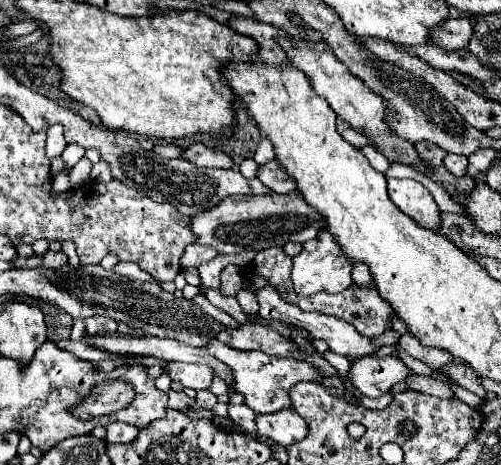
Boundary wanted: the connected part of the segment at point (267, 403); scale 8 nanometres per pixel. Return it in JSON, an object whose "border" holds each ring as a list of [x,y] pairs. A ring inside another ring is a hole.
{"border":[[[213,339],[205,349],[233,369],[235,389],[245,395],[245,405],[249,405],[255,413],[277,413],[281,409],[291,409],[291,397],[289,397],[291,385],[297,385],[299,381],[315,381],[321,377],[321,373],[317,373],[313,365],[307,363],[303,365],[303,361],[279,359],[259,351],[235,351],[225,343],[221,343],[219,339]]]}

